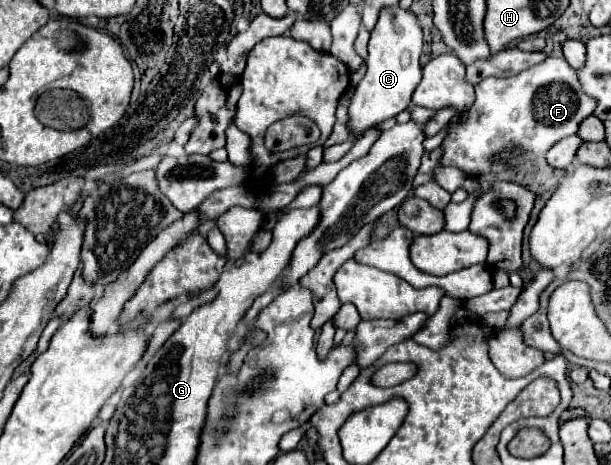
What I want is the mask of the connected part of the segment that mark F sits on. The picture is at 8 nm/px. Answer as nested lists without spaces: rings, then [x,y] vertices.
[[[553,57],[547,59],[545,63],[533,65],[525,71],[521,71],[519,75],[507,77],[507,79],[495,79],[489,77],[487,81],[479,83],[475,87],[475,103],[469,109],[469,119],[463,125],[453,125],[447,139],[443,141],[443,165],[451,165],[451,167],[459,167],[471,175],[483,175],[491,171],[491,157],[495,153],[501,153],[505,149],[513,149],[513,147],[521,147],[525,153],[547,153],[557,141],[571,137],[579,131],[579,125],[585,117],[593,115],[595,111],[595,99],[589,97],[583,89],[581,83],[577,79],[577,71],[571,69],[571,65],[567,65],[565,57]]]

